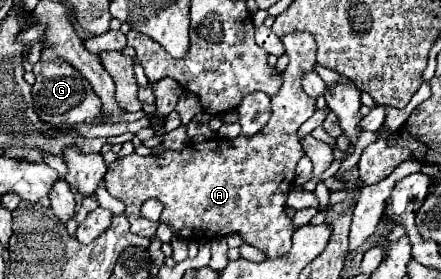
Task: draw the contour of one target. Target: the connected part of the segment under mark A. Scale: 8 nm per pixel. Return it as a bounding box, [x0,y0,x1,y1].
[104,31,316,259]

